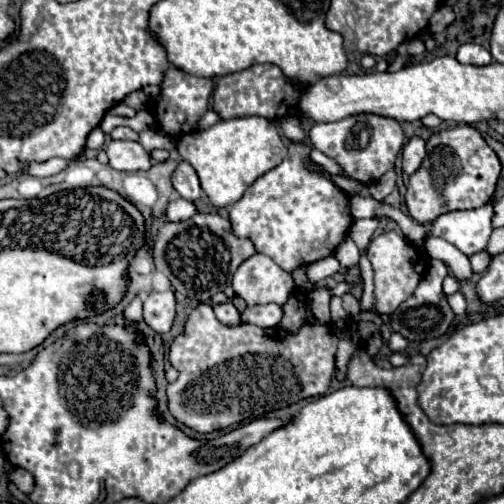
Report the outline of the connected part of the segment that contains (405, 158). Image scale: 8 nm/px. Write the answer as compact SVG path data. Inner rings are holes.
M414 135L404 145L404 149L402 149L402 171L406 175L412 175L420 167L422 159L426 155L426 149L424 147L426 147L426 141L422 137L418 137L418 135Z

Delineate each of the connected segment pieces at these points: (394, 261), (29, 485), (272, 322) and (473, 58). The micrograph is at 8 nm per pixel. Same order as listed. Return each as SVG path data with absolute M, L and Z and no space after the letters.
M394 231L374 237L368 245L368 259L374 267L374 293L376 293L376 311L394 313L394 309L406 301L418 287L424 271L428 269L428 257L422 249L414 249L406 237L400 237Z
M14 469L14 473L10 473L8 479L12 479L18 485L18 489L24 493L32 493L34 489L34 477L26 469Z
M276 303L246 307L246 311L242 313L242 323L258 325L262 329L276 327L280 323L280 319L282 319L282 307L278 307Z
M464 43L460 45L456 59L464 65L490 65L492 63L492 55L488 49L484 49L482 45L474 45L474 43Z

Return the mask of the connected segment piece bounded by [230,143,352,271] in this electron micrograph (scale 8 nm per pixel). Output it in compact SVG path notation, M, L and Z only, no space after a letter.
M292 143L286 159L258 177L230 211L234 233L238 237L252 239L256 251L268 255L284 271L292 271L298 265L310 265L332 255L352 225L348 195L326 177L304 167L308 153L310 145Z

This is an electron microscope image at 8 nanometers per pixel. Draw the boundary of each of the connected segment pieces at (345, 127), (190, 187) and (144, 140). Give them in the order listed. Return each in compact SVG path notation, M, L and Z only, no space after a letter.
M358 113L332 123L314 123L310 129L310 141L312 147L334 159L350 179L376 183L386 171L394 169L394 161L404 145L404 131L396 119Z
M188 161L178 163L176 171L172 173L172 185L188 201L196 201L200 197L200 193L202 193L198 175L196 175L194 167Z
M144 131L144 133L140 133L138 141L146 151L154 151L154 149L172 151L174 149L174 141L166 133L160 133L160 131Z

